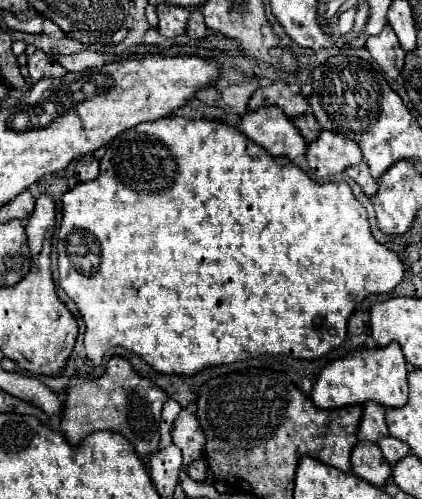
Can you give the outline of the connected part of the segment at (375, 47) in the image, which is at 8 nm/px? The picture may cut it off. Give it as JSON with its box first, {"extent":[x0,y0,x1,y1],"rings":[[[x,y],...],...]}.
{"extent":[365,25,405,79],"rings":[[[385,25],[385,29],[379,35],[367,37],[365,47],[389,77],[395,79],[401,73],[405,63],[405,51],[401,49],[397,35],[389,25]]]}

